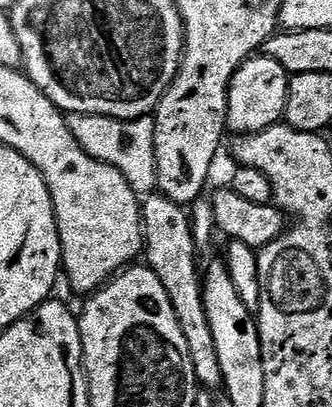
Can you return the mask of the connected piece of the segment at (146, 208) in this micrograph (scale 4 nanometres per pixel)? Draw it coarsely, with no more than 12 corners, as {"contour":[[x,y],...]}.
{"contour":[[141,202],[144,261],[159,276],[198,387],[224,391],[186,207]]}

